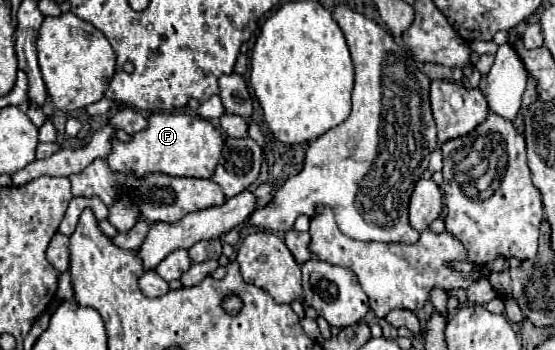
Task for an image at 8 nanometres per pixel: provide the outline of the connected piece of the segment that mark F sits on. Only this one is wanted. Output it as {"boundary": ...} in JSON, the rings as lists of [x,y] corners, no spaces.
{"boundary":[[[151,113],[147,129],[133,135],[131,143],[113,141],[113,151],[107,163],[113,171],[137,171],[143,177],[149,171],[161,171],[177,177],[205,177],[209,179],[225,147],[225,133],[221,133],[209,119],[191,117],[185,113]]]}

